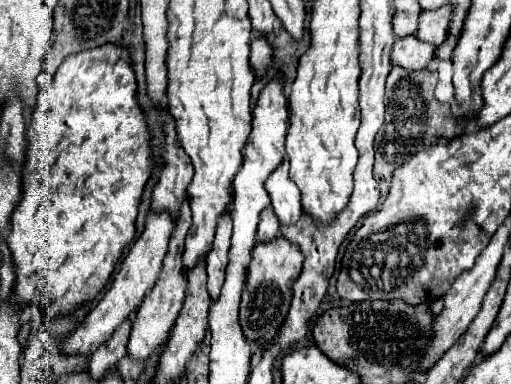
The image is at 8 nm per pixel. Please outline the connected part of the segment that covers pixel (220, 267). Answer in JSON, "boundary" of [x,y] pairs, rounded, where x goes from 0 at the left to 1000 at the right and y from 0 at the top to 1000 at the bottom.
{"boundary":[[[450,555],[427,576],[419,643],[403,669],[403,711],[407,711],[407,763],[415,779],[431,773],[431,747],[438,737],[438,701],[446,690],[446,648],[454,617],[454,570]]]}

